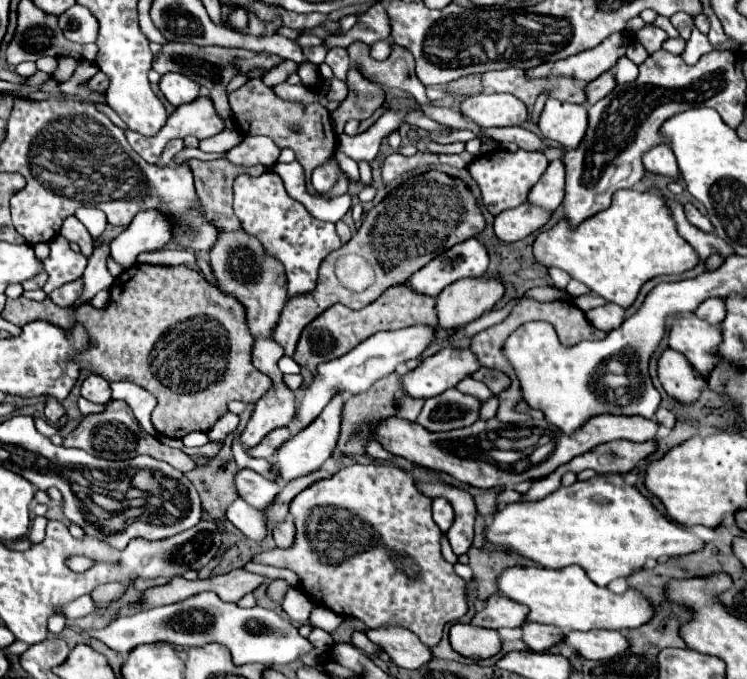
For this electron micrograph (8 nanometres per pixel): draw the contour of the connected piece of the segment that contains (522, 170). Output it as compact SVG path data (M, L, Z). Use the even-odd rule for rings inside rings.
M497 149L497 151L491 151L487 155L477 157L469 165L471 177L477 181L477 185L481 189L483 203L489 209L489 213L493 213L493 215L525 203L529 189L541 179L545 169L547 169L547 159L541 151L529 153L529 151L521 151L521 149L517 153L511 153L507 149Z

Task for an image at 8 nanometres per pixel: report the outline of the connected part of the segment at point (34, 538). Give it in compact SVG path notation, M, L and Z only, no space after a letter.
M37 517L37 519L33 521L31 531L29 531L29 535L27 535L27 539L31 541L31 545L43 541L43 537L45 537L45 525L47 525L47 519L45 519L45 517Z

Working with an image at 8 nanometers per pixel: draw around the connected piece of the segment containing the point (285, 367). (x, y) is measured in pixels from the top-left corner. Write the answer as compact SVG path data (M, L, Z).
M286 355L279 360L278 366L283 375L299 374L301 370L301 367L293 360L293 358Z

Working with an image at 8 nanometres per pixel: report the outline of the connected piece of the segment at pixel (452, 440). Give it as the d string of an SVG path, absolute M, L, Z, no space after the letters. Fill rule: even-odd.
M603 413L591 417L581 429L571 435L559 433L557 427L549 425L545 419L527 419L523 423L503 423L497 419L481 419L469 427L453 429L447 433L431 433L425 427L393 417L381 423L375 429L375 441L379 441L393 455L405 457L407 461L447 473L465 485L473 485L479 489L491 487L513 487L521 481L537 481L553 473L559 465L565 465L577 455L591 451L601 443L609 443L615 439L627 439L635 443L643 443L655 439L659 431L659 423L645 417L625 417Z

